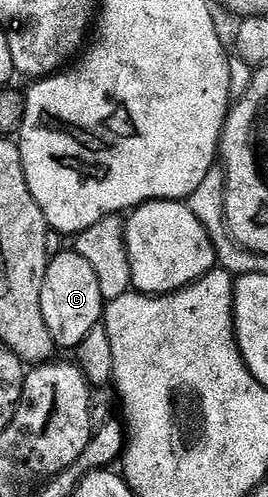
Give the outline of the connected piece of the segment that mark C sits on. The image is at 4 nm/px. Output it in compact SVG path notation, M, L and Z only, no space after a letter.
M67 249L60 255L52 254L47 264L45 281L41 285L41 317L45 317L45 325L49 325L49 333L53 337L56 348L76 349L89 335L89 331L101 323L105 310L105 300L101 293L101 285L97 285L97 273L93 273L93 265L85 261L73 249Z

